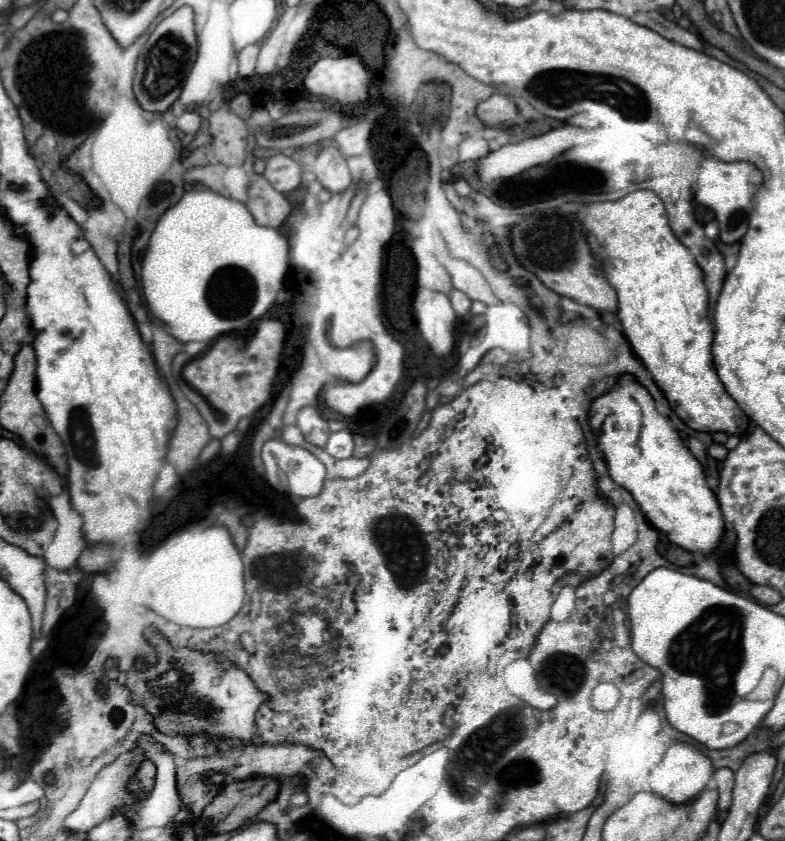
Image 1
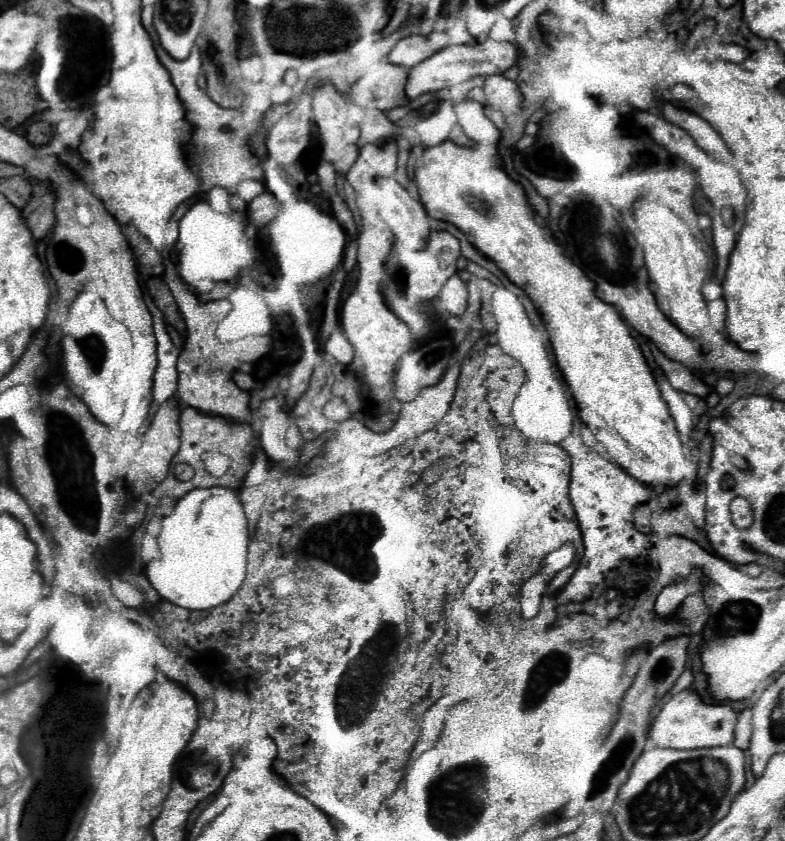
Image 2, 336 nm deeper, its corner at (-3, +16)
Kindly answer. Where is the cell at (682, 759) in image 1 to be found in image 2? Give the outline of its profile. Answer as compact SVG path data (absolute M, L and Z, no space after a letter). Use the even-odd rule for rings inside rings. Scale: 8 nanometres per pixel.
M692 690L674 694L654 718L650 728L650 740L658 748L676 748L676 750L694 750L694 748L714 748L728 746L734 740L736 714L730 706L724 704L702 704Z

